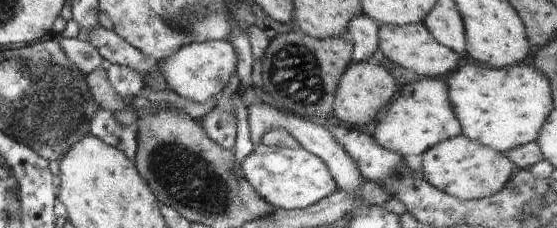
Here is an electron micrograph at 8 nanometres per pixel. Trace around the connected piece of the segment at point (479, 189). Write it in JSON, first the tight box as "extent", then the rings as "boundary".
{"extent":[421,135,516,200],"boundary":[[[464,135],[439,142],[434,148],[427,150],[421,160],[421,168],[425,180],[440,192],[460,200],[485,199],[501,190],[511,182],[516,167],[505,153],[499,153],[478,141],[470,140]]]}

